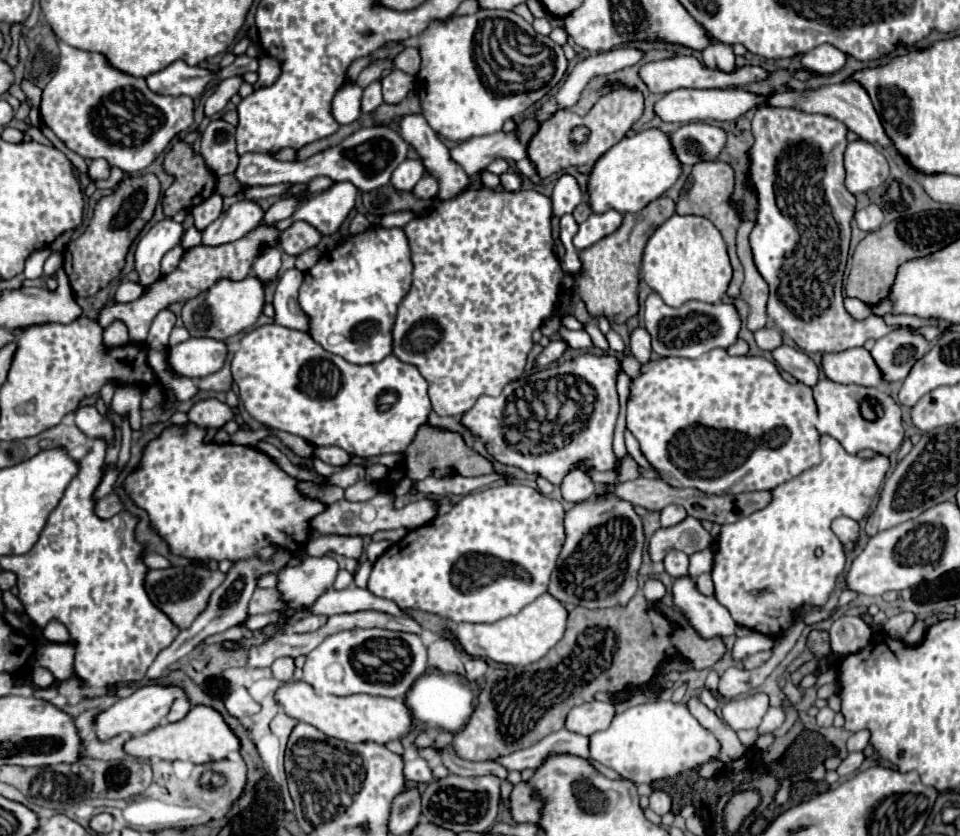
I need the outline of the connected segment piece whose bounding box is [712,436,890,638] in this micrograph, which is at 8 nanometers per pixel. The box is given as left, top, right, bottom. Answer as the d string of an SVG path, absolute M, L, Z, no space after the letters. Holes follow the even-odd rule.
M830 436L820 438L820 450L822 462L818 466L774 488L768 508L752 512L752 516L734 524L724 524L716 542L712 568L716 600L730 610L736 624L772 638L792 624L794 610L804 602L826 604L846 560L842 542L830 530L830 522L838 516L860 522L890 470L888 456L852 456ZM816 548L824 552L820 558L814 556Z

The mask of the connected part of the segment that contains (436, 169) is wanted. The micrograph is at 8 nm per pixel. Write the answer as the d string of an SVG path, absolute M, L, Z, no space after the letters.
M422 114L404 116L400 122L400 136L422 156L426 170L438 178L438 200L448 200L468 186L470 178L458 164L450 160L448 148L442 144L436 132L432 132Z

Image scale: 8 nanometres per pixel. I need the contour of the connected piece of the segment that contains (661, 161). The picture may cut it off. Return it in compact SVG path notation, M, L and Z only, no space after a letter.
M642 130L626 136L596 160L586 182L588 206L594 214L602 214L610 208L622 214L640 212L648 202L660 198L678 180L680 172L680 162L672 154L668 134Z

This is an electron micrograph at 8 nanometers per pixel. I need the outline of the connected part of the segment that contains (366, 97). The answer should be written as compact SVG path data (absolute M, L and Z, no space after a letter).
M372 82L370 86L364 88L362 94L362 112L370 114L382 104L382 92L380 92L380 82Z

